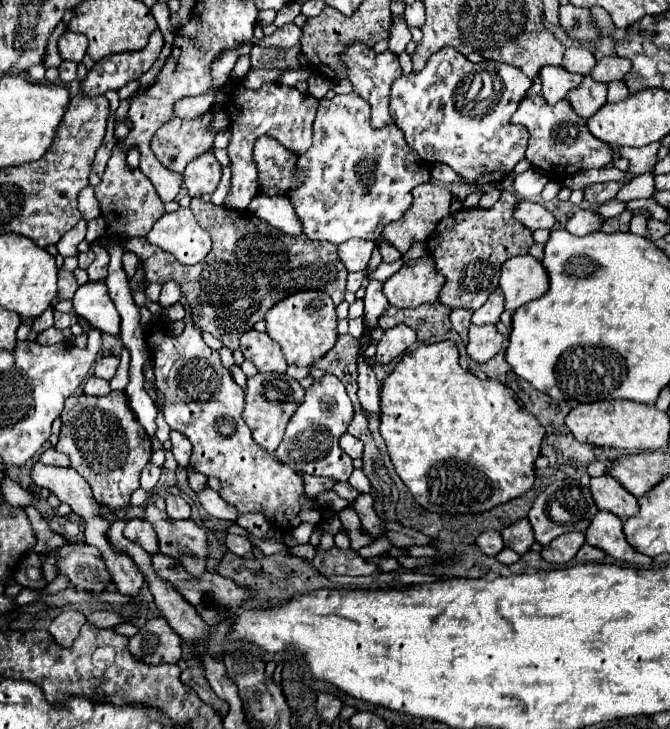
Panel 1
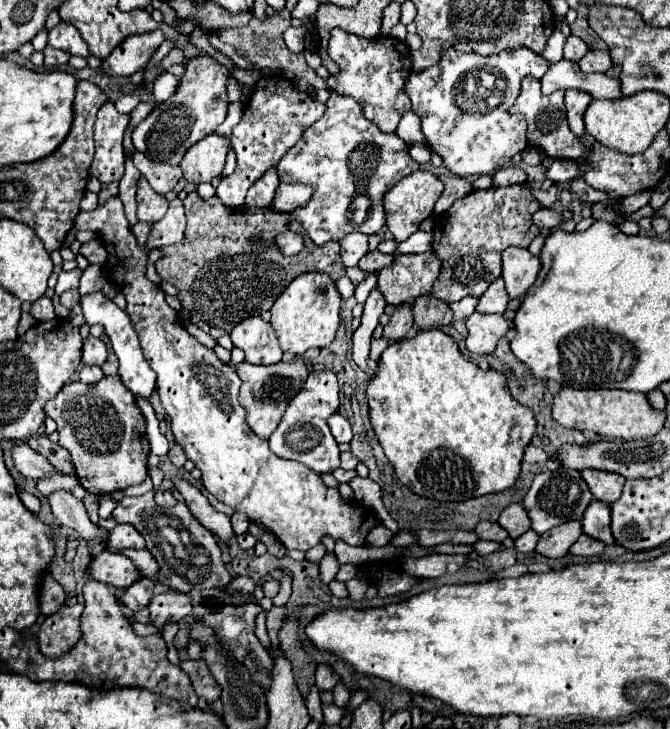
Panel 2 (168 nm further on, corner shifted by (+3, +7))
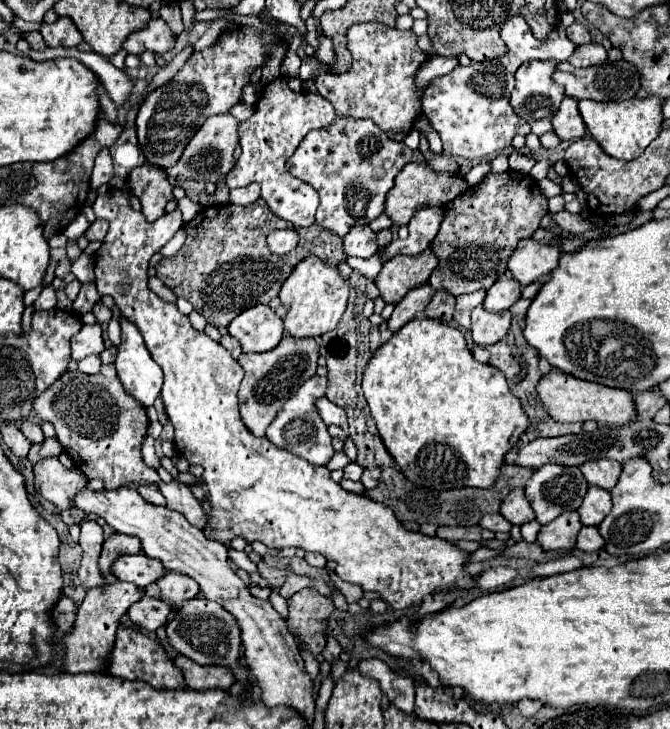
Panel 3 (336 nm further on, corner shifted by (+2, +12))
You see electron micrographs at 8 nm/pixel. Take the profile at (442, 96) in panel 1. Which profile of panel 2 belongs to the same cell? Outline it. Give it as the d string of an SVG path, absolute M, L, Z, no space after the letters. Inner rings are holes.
M451 47L445 51L441 65L433 65L421 73L411 73L405 89L413 101L413 111L421 117L425 139L443 157L443 165L453 175L479 177L495 173L499 167L509 163L515 153L521 153L527 147L525 117L511 115L509 107L517 99L521 79L525 75L541 79L547 69L547 59L527 47L501 51L491 57L459 53ZM475 67L497 77L491 89L477 83L477 95L475 89L467 91L467 81L475 75Z

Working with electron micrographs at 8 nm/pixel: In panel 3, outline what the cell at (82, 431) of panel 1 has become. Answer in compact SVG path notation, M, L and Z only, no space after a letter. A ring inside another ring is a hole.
M114 364L102 366L102 370L94 376L82 374L78 370L64 372L62 378L52 384L52 388L42 392L34 400L34 412L42 420L54 424L56 438L62 444L64 452L72 458L74 468L80 470L88 480L100 478L106 490L128 484L154 482L166 498L166 507L184 514L190 524L204 528L206 520L202 506L198 500L194 500L188 484L174 479L164 483L158 478L156 470L144 464L140 448L150 424L146 418L146 408L122 388L114 372Z

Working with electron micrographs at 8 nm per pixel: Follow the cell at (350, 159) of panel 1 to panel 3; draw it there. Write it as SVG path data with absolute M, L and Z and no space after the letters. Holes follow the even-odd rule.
M336 116L330 128L318 128L306 134L306 140L302 140L302 146L298 146L296 152L290 156L286 168L290 170L292 176L310 182L318 190L320 206L316 212L316 222L322 224L322 228L334 232L336 236L346 236L354 224L358 222L370 224L384 212L384 196L394 186L396 174L408 162L412 162L412 150L404 142L390 140L386 132L382 132L372 120L354 120L352 116Z

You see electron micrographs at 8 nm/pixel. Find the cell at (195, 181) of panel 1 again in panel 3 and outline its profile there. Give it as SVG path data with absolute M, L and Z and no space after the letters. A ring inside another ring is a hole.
M218 114L218 116L208 118L202 124L202 128L194 134L194 138L188 142L178 164L174 168L168 168L168 176L190 178L190 180L198 180L198 182L216 182L222 174L230 172L230 168L232 168L232 152L238 144L236 128L238 128L238 120L230 114Z

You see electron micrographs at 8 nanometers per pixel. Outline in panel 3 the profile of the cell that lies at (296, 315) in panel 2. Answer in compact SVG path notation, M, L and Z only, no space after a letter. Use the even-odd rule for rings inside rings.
M306 256L288 276L280 288L280 304L288 308L284 316L284 330L294 338L316 338L334 330L346 310L348 284L342 280L338 268L324 264L318 256Z

